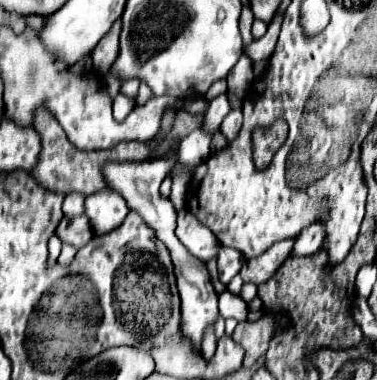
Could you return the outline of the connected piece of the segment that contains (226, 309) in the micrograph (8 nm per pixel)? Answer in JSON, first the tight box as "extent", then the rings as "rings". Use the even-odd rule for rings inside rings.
{"extent":[219,290,249,322],"rings":[[[225,290],[219,296],[219,312],[223,318],[235,318],[237,322],[243,322],[249,314],[245,300],[239,296],[233,296],[229,290]]]}

